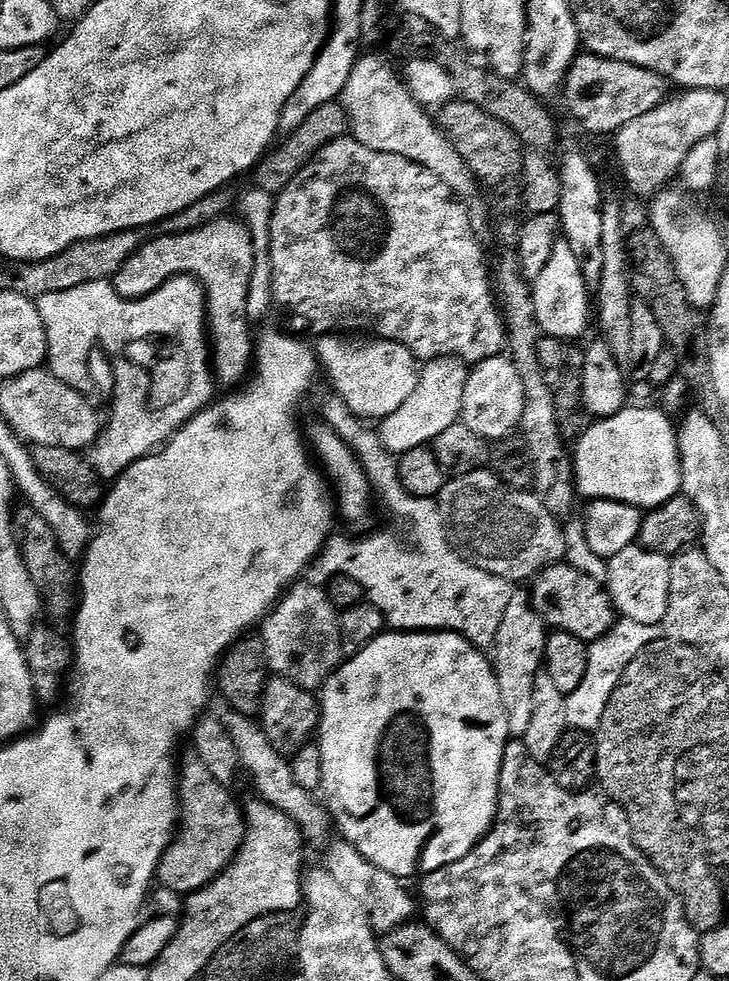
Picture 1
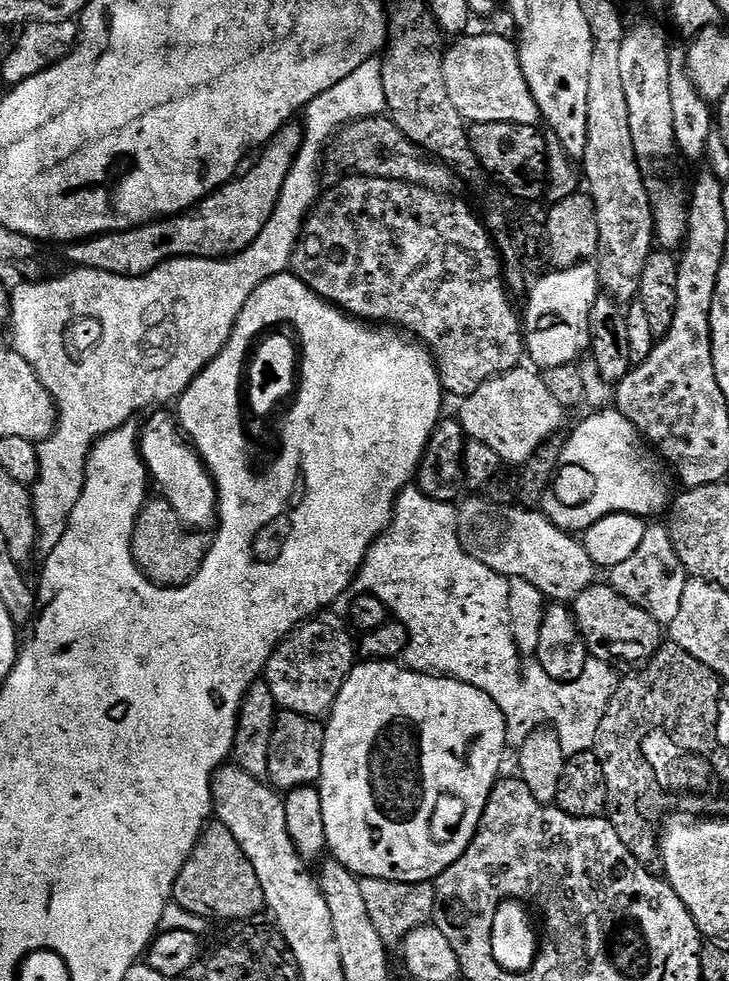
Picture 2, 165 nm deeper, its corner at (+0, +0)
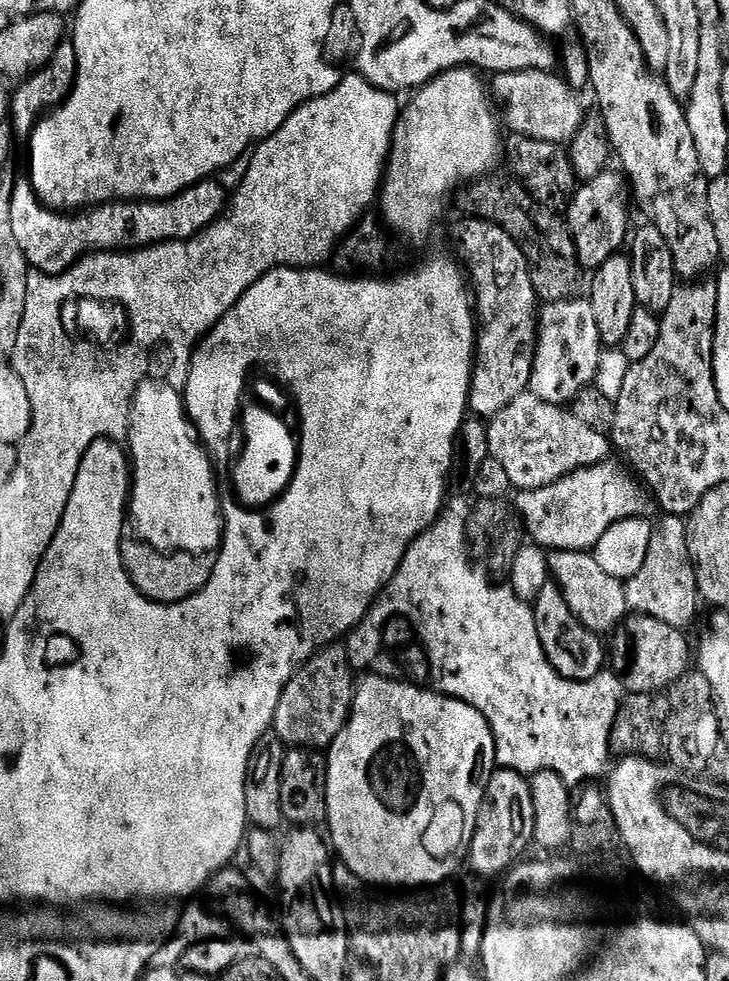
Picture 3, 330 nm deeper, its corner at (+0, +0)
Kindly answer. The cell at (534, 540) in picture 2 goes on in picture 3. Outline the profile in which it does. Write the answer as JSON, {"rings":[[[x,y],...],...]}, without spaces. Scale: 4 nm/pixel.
{"rings":[[[553,551],[551,555],[548,556],[548,571],[551,579],[562,590],[562,594],[566,598],[566,606],[570,606],[570,610],[592,632],[597,634],[605,634],[604,632],[608,630],[610,632],[612,629],[615,629],[629,613],[630,609],[626,602],[624,584],[618,578],[606,574],[606,570],[602,570],[602,566],[598,566],[595,555],[589,554],[588,552]]]}

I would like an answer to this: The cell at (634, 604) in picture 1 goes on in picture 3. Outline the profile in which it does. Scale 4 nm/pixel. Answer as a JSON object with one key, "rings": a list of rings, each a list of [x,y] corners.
{"rings":[[[664,514],[659,518],[646,550],[646,562],[642,562],[641,569],[624,584],[626,602],[633,613],[653,616],[684,630],[696,614],[696,600],[698,604],[696,569],[688,553],[688,525],[683,516]]]}

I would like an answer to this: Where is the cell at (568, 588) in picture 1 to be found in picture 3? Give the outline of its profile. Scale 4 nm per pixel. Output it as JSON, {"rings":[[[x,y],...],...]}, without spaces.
{"rings":[[[628,614],[615,629],[614,635],[612,645],[609,643],[606,648],[606,660],[611,671],[633,693],[667,689],[689,667],[685,633],[658,618]]]}

